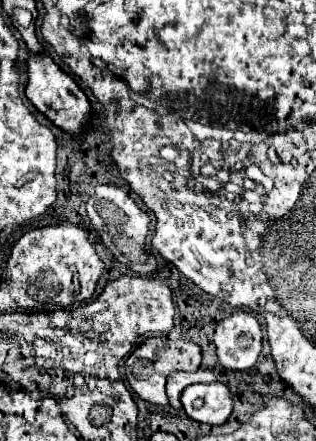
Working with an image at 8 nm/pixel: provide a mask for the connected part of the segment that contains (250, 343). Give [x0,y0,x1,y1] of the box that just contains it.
[214,310,262,370]

